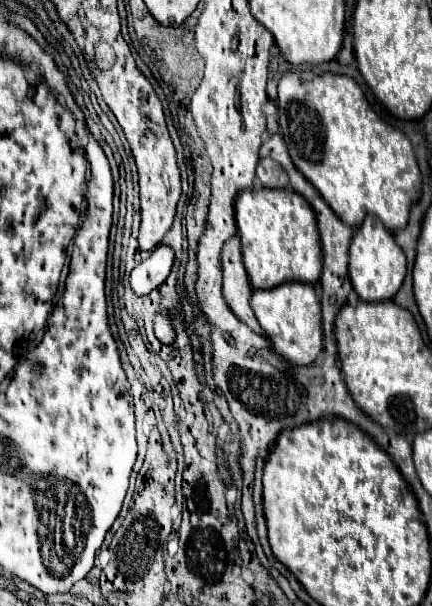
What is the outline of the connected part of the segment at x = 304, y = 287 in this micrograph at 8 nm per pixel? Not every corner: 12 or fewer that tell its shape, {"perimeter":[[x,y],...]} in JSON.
{"perimeter":[[311,284],[255,290],[251,308],[275,352],[297,366],[323,352]]}

